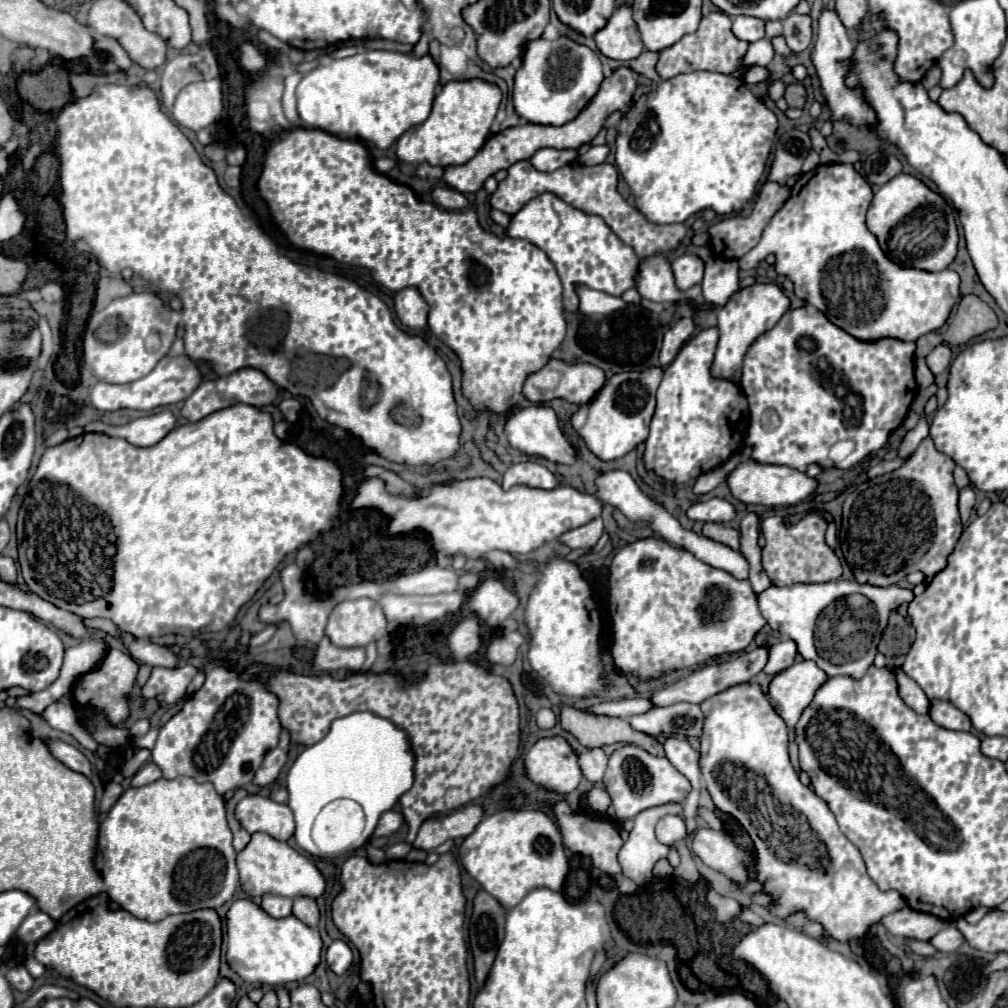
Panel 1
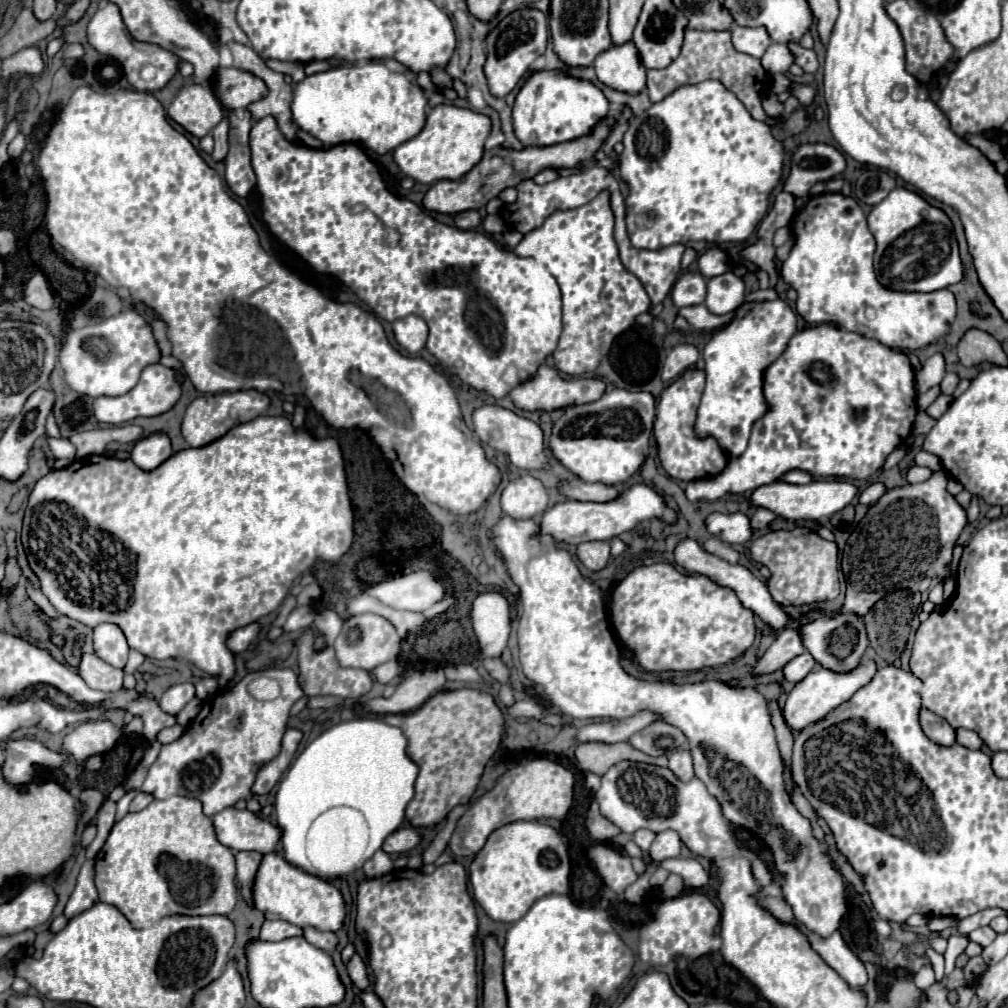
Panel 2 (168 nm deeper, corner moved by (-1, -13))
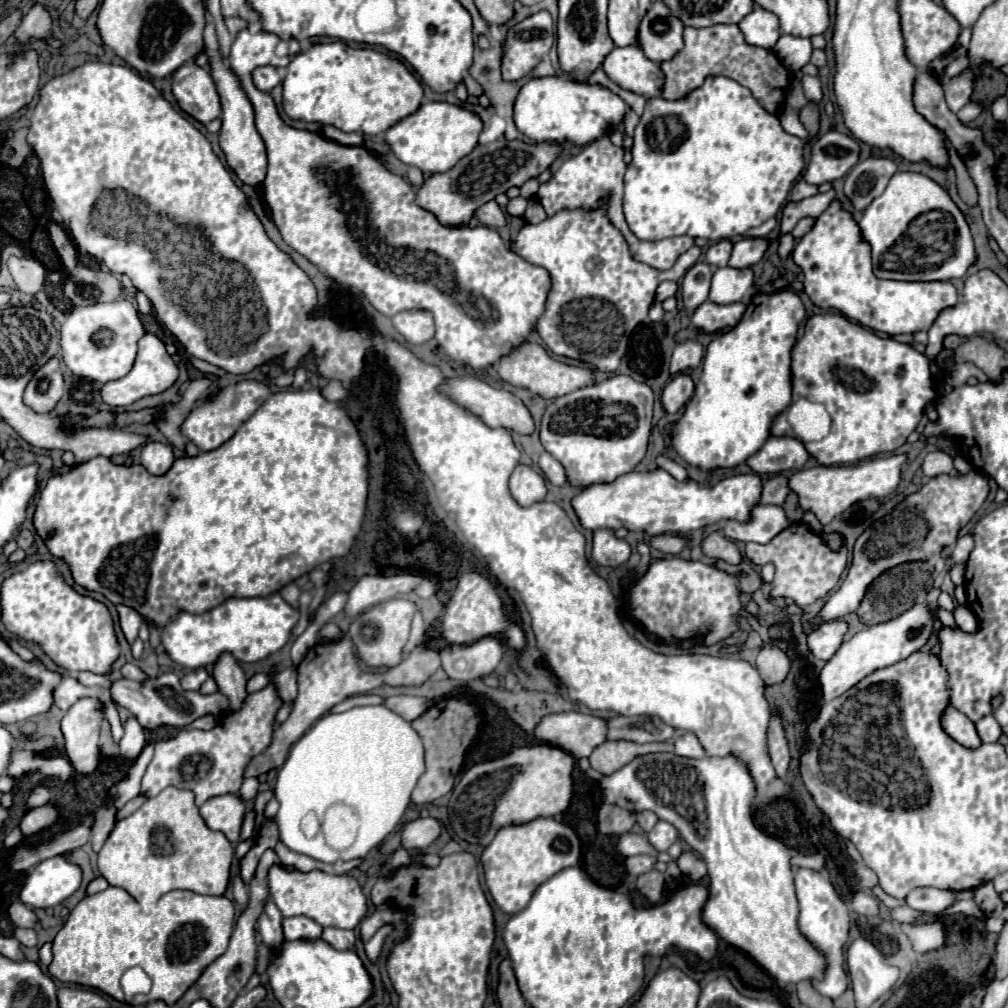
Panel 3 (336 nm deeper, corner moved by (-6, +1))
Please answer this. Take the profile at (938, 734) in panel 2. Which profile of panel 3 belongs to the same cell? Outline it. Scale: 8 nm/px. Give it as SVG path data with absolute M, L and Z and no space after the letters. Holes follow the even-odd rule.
M947 706L943 710L941 726L953 740L957 740L959 744L963 744L967 748L977 748L981 744L977 732L975 732L975 724L967 716L963 716L959 710L951 708L951 706Z

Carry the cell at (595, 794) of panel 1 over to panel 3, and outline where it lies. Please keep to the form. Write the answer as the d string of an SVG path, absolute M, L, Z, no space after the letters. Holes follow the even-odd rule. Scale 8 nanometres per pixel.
M601 804L597 822L599 822L601 834L625 834L633 828L635 814L623 808L615 808L613 804Z

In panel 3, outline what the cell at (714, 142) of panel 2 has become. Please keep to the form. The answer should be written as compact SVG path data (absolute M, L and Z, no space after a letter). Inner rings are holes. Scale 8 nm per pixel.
M707 76L703 86L687 92L683 98L677 98L677 100L665 100L661 96L647 98L645 112L641 114L641 120L635 126L635 132L633 132L631 154L633 154L633 160L627 164L627 172L625 172L623 210L625 210L625 218L627 218L631 232L641 240L663 240L663 238L685 234L685 236L693 236L693 238L701 236L701 238L715 242L715 240L731 238L731 236L737 236L737 234L745 234L749 228L761 226L765 220L773 218L783 208L793 182L801 176L801 170L803 170L803 142L797 136L787 134L783 130L783 126L779 124L779 118L775 114L769 114L751 96L751 92L747 88L743 88L741 84L737 84L735 80L725 78L725 76Z

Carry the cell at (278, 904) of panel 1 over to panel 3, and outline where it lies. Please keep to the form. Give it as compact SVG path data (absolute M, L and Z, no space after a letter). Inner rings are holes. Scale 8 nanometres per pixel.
M291 916L283 918L283 936L285 940L297 940L297 938L311 938L317 940L321 936L321 926L315 924L315 920L307 916Z

